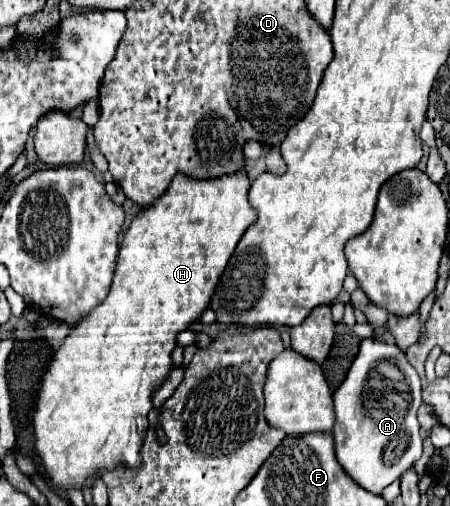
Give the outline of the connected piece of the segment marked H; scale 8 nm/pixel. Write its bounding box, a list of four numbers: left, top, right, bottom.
[33,170,257,490]

